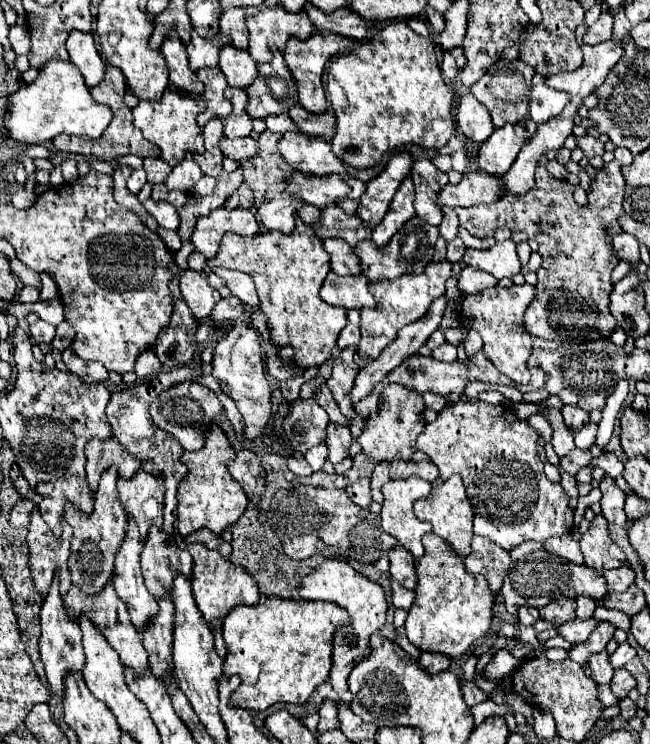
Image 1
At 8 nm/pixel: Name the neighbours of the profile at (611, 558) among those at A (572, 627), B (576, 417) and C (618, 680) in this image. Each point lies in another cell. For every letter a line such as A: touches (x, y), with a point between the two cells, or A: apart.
A: apart
B: apart
C: apart

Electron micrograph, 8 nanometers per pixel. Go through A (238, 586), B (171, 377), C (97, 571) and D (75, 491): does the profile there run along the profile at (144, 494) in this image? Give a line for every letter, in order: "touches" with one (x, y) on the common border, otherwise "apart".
A: apart
B: touches (163, 489)
C: touches (120, 499)
D: apart

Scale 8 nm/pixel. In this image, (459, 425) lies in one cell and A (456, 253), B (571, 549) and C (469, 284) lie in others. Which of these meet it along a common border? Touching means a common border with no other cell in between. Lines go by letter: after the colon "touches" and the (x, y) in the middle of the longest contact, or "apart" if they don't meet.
A: apart
B: touches (557, 536)
C: apart

